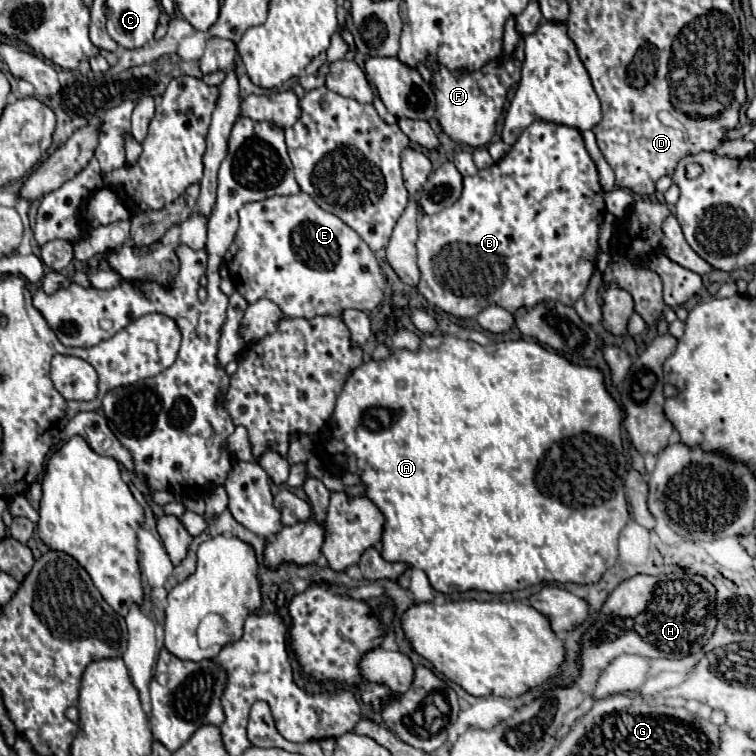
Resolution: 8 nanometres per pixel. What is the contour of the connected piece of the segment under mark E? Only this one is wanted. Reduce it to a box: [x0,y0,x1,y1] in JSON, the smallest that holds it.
[224,193,384,319]

